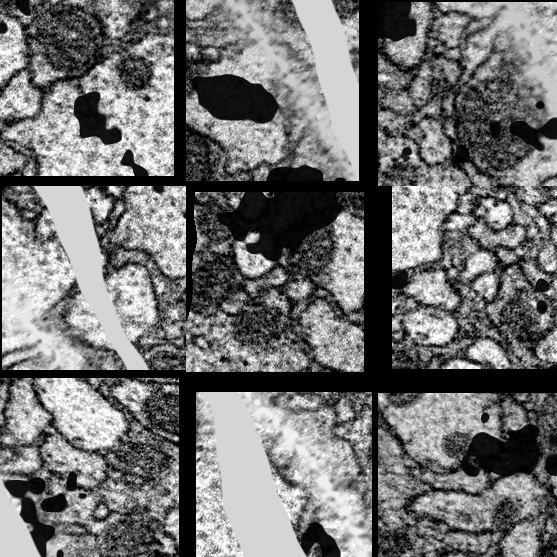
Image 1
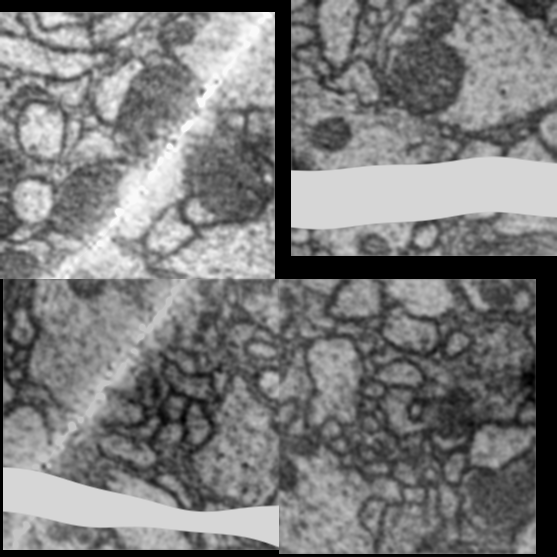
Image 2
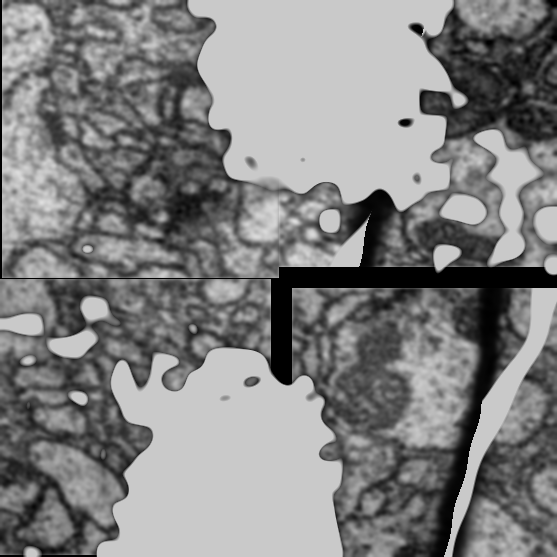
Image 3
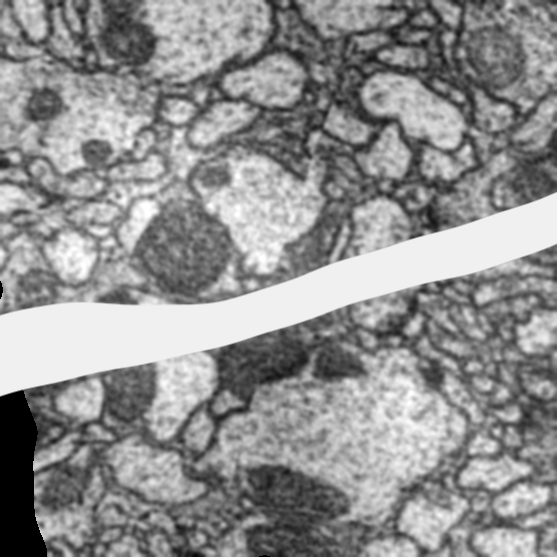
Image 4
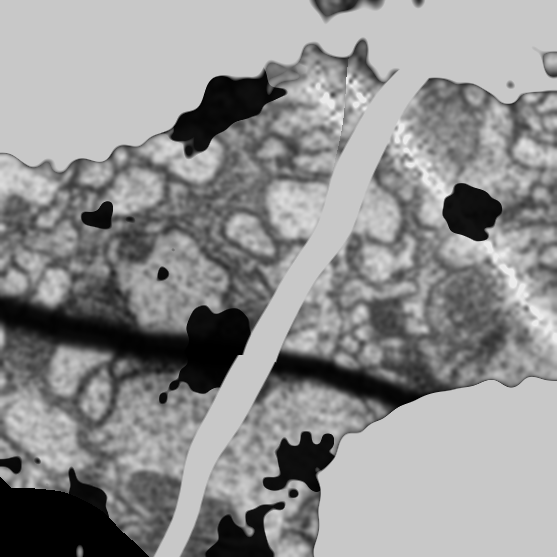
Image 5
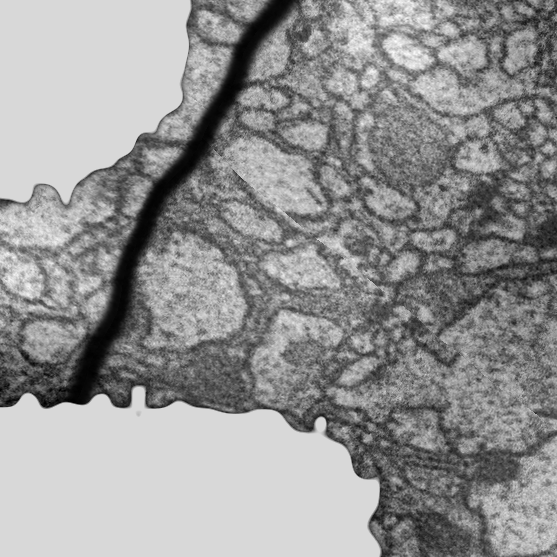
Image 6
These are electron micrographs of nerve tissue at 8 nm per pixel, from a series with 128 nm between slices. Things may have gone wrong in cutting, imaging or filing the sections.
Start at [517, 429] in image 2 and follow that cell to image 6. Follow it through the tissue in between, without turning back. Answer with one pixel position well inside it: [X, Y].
[421, 428]

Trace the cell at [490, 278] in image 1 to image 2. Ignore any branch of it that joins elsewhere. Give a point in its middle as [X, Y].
[171, 433]

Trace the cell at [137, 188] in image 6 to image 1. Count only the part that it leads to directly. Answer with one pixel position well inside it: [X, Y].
[198, 3]

